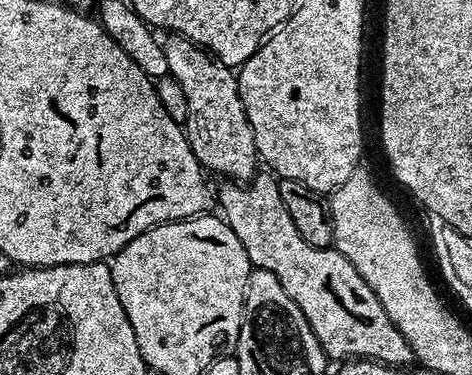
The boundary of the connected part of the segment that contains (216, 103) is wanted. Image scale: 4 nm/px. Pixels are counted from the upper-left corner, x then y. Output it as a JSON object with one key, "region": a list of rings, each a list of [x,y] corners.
{"region":[[[167,33],[162,51],[164,60],[168,60],[169,77],[180,83],[184,100],[188,100],[188,116],[184,123],[186,139],[203,171],[239,184],[251,181],[259,169],[260,159],[252,124],[248,124],[244,104],[238,95],[237,73],[182,34]]]}

